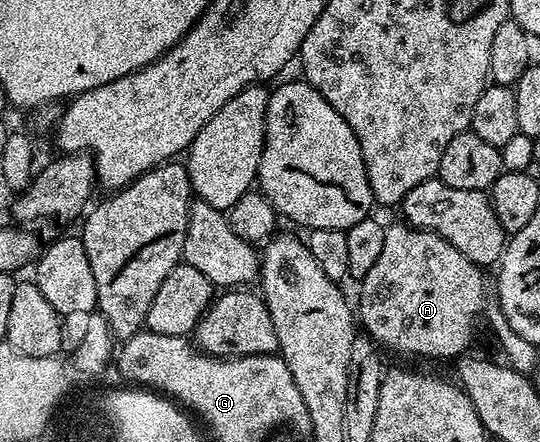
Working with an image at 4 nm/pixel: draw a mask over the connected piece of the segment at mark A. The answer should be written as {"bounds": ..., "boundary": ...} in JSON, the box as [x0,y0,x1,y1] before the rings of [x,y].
{"bounds":[359,222,487,358],"boundary":[[[404,222],[389,224],[383,238],[383,254],[367,270],[359,288],[369,292],[368,335],[382,349],[410,352],[413,356],[450,356],[456,358],[468,353],[477,332],[477,319],[481,320],[487,299],[482,265],[472,264],[463,253],[455,250],[439,234]]]}

